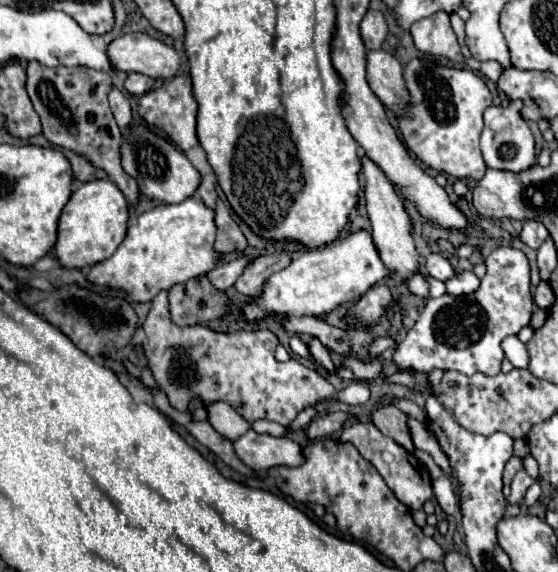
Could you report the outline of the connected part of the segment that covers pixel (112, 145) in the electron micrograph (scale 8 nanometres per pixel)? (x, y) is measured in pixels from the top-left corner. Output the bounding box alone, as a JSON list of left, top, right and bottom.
[28,62,138,204]

